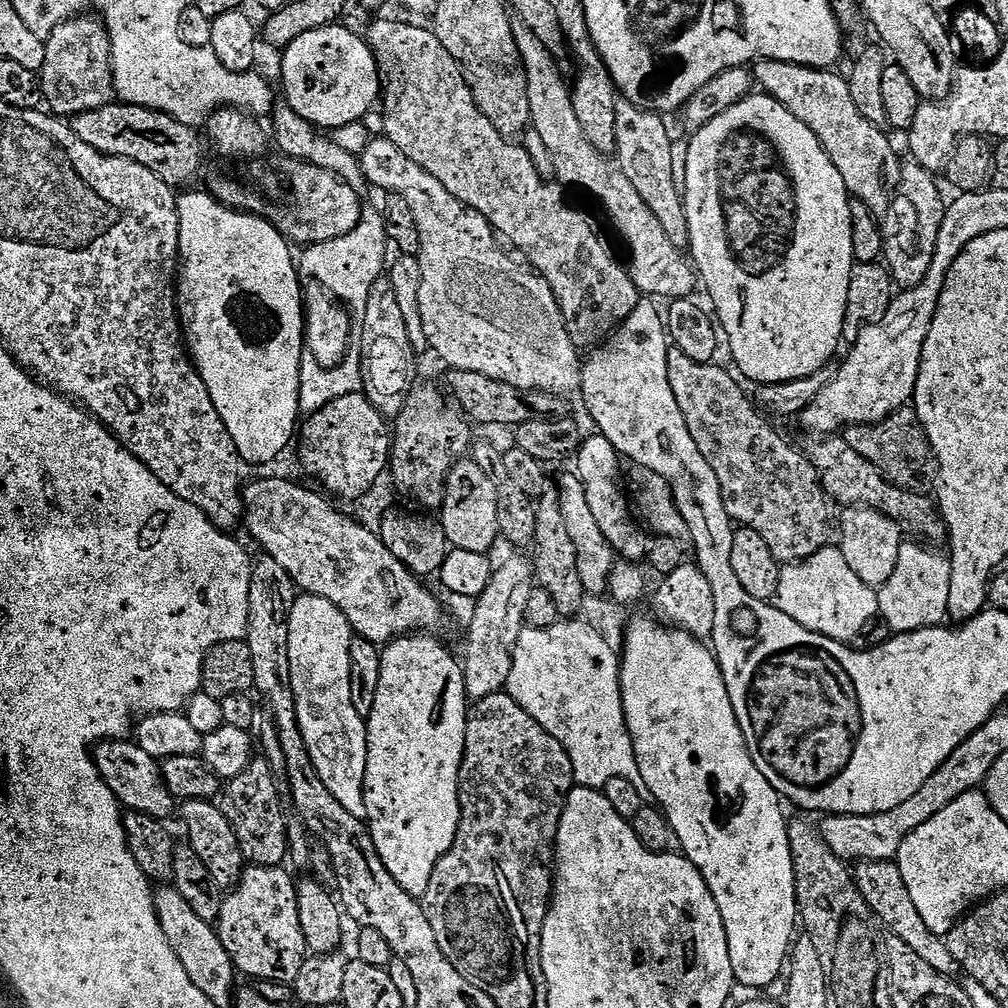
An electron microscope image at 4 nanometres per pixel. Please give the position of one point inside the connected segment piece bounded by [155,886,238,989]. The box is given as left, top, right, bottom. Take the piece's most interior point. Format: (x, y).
(197, 943)

